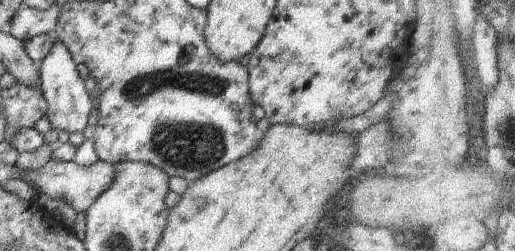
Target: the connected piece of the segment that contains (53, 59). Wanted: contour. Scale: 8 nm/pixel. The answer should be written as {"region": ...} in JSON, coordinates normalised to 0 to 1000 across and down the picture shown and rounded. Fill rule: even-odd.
{"region":[[[105,167],[97,215],[74,255],[78,303],[78,355],[89,390],[91,446],[89,470],[97,482],[101,510],[140,534],[161,530],[171,502],[177,438],[183,430],[173,382],[171,343],[165,319],[155,307],[148,247],[140,235],[136,207],[120,167]]]}

